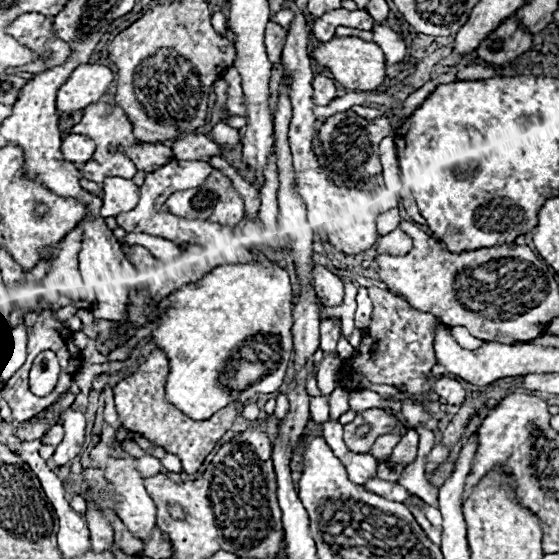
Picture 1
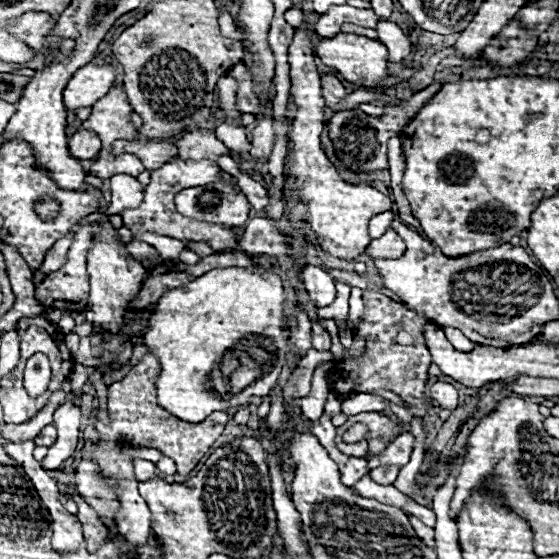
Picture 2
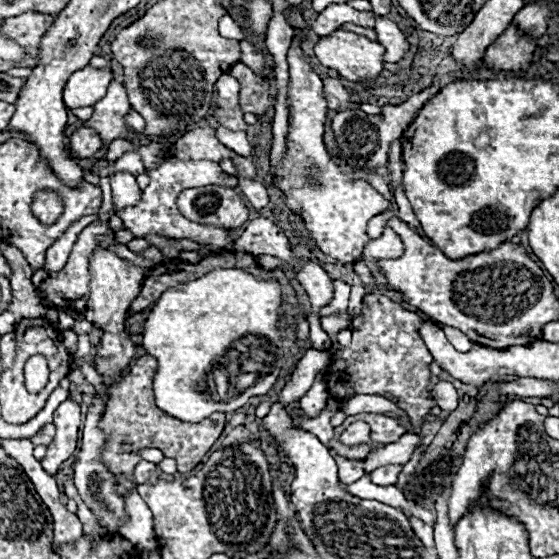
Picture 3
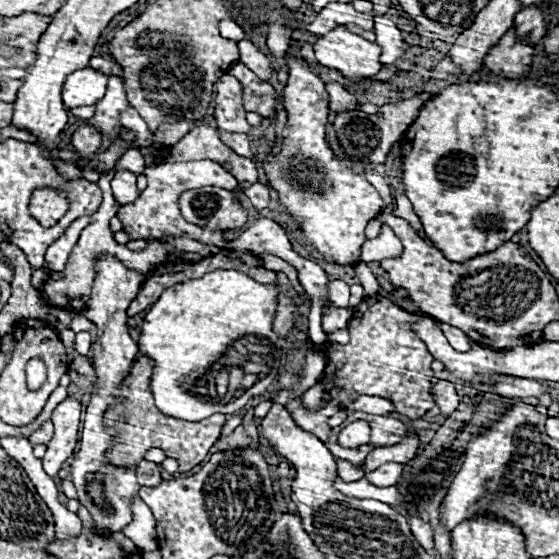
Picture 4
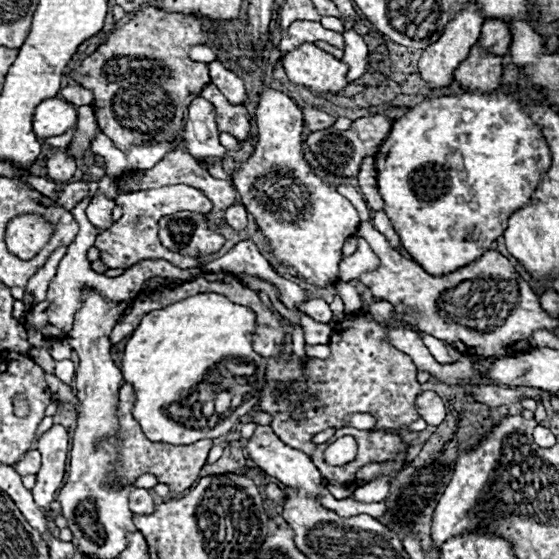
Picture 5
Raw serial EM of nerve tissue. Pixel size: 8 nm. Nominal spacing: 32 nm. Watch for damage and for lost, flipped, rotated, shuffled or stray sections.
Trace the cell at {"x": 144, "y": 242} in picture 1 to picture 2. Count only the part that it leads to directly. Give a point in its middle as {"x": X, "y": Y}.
{"x": 169, "y": 248}

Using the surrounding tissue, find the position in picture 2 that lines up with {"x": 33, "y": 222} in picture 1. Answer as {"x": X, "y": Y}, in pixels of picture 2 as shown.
{"x": 39, "y": 220}

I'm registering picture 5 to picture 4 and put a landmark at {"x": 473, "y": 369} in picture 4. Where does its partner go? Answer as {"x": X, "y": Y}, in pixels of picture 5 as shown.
{"x": 458, "y": 380}

